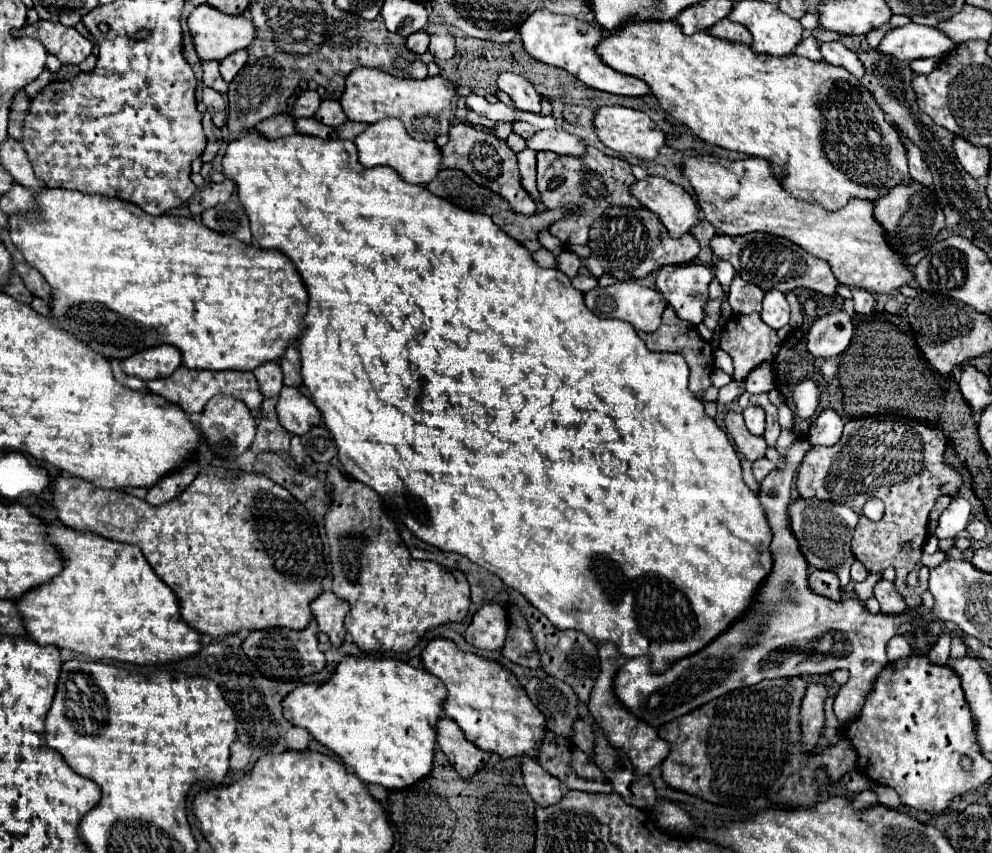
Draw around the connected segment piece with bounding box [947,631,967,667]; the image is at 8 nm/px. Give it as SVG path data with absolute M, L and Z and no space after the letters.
M956 631L951 632L951 651L947 665L951 666L951 662L963 658L967 654L967 646Z

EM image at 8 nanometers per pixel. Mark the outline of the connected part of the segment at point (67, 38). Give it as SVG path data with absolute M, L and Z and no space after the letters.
M39 20L35 24L25 24L19 36L29 36L39 40L47 52L59 58L61 64L81 64L93 50L93 44L83 38L75 28L67 28L57 22Z

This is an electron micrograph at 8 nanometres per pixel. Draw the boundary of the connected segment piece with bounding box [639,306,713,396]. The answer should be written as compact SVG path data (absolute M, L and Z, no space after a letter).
M671 306L665 308L665 312L663 312L663 322L661 322L659 330L649 332L649 334L639 334L639 336L641 336L641 340L645 342L645 346L647 346L649 350L653 350L653 352L679 352L679 354L685 356L687 366L689 366L689 370L691 370L689 388L691 388L691 392L693 392L695 396L701 396L701 392L703 392L707 386L711 386L711 382L709 382L709 376L711 376L711 370L713 370L713 350L711 350L711 344L705 342L705 340L697 334L697 330L695 330L693 324L677 318L677 314L675 314L675 310L673 310Z

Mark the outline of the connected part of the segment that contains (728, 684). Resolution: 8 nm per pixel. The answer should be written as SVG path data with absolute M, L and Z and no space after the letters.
M765 482L759 490L759 498L773 528L771 554L775 564L771 576L759 588L749 612L717 640L713 640L713 644L707 644L697 654L675 662L663 674L651 674L647 656L627 660L615 674L613 690L617 700L631 710L633 716L653 728L689 714L713 698L761 680L803 674L831 674L839 668L845 668L851 674L845 690L837 693L833 705L837 720L845 722L845 718L853 718L853 714L861 710L869 695L869 686L873 686L873 678L877 678L881 666L887 662L885 644L895 634L911 634L915 638L915 648L921 654L931 650L927 628L913 614L913 610L905 610L901 614L871 614L857 598L831 602L829 598L813 594L807 584L807 562L797 552L793 532L787 530L787 508L791 500L775 500L779 496L775 496L775 490L767 490Z

